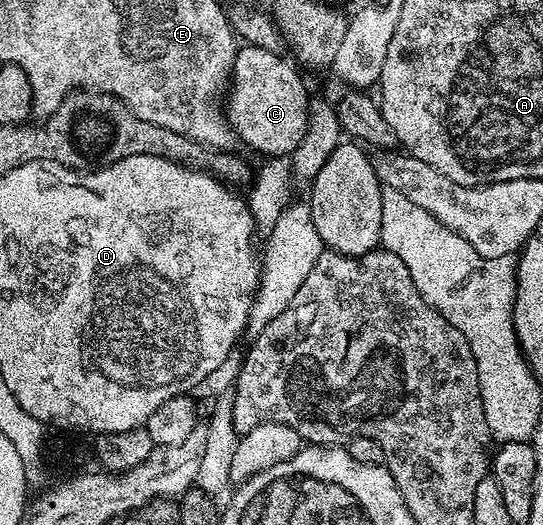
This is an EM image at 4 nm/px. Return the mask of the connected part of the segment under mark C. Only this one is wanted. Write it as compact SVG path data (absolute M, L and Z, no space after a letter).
M244 44L236 52L229 74L227 105L225 97L227 122L236 138L267 157L286 158L294 153L301 139L305 139L311 114L312 98L307 97L307 85L298 73L300 70L283 56L282 52L274 53L256 45Z

